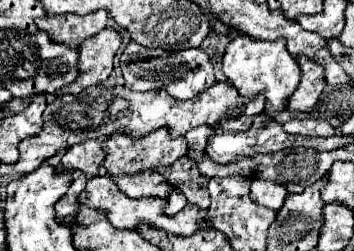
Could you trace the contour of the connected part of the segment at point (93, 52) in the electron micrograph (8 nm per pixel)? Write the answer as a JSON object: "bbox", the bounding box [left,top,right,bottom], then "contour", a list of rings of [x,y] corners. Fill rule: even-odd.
{"bbox":[58,28,122,94],"contour":[[[104,28],[98,36],[90,36],[80,44],[80,76],[76,82],[62,88],[58,94],[78,94],[88,86],[104,84],[114,70],[114,56],[122,44],[122,34]]]}

